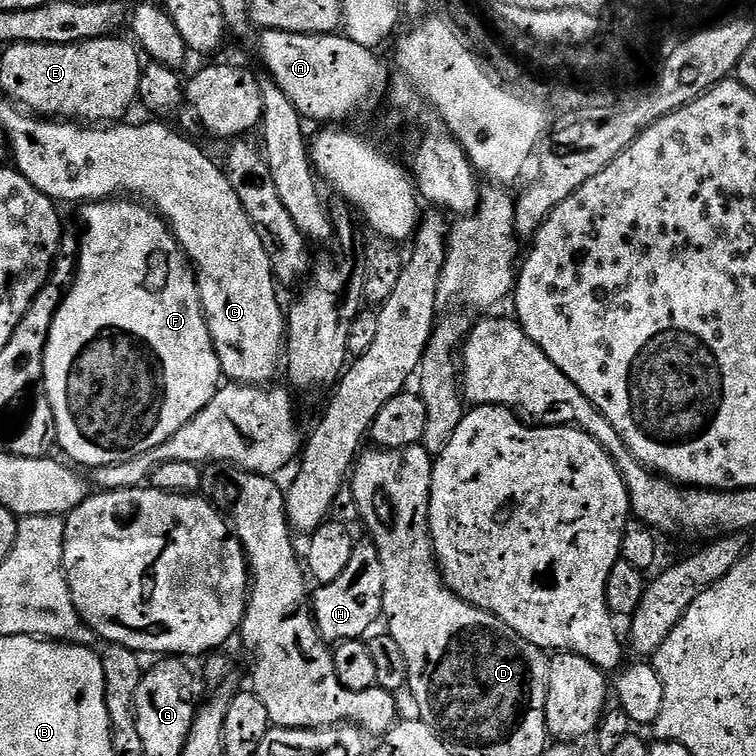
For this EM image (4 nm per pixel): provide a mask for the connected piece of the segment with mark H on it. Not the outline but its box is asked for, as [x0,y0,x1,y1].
[311,539,386,646]

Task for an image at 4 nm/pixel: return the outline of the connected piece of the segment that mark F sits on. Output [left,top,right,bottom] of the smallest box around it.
[42,198,222,470]

